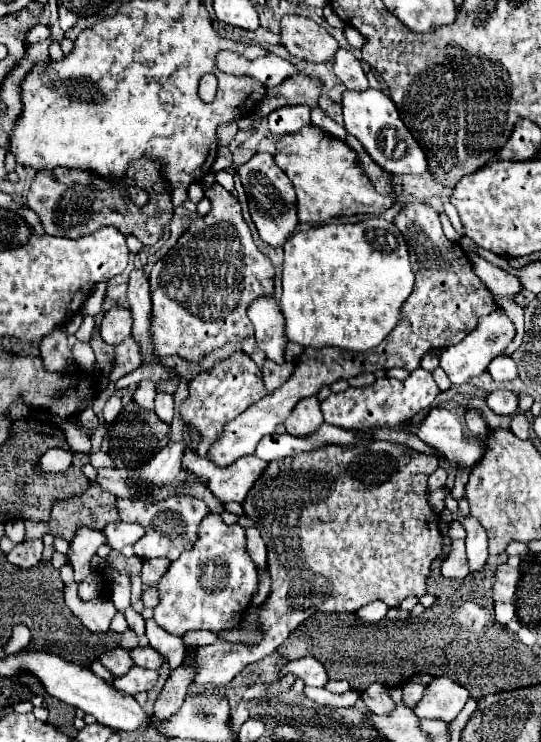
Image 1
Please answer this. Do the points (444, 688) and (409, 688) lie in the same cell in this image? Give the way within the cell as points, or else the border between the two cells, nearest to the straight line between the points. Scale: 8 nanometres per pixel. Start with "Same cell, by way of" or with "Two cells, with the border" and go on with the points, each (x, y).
Two cells, with the border (412, 708), (415, 707), (416, 703), (418, 703), (419, 698), (421, 698), (423, 692), (427, 689), (427, 686)

